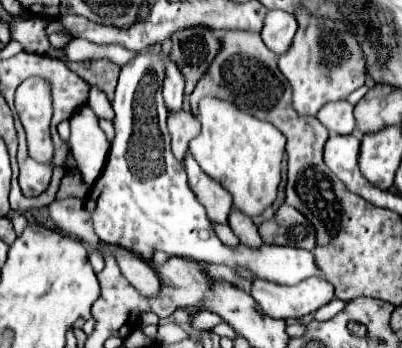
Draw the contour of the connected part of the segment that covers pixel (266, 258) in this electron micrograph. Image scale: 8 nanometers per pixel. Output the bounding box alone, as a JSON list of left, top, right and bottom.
[85,44,319,284]

